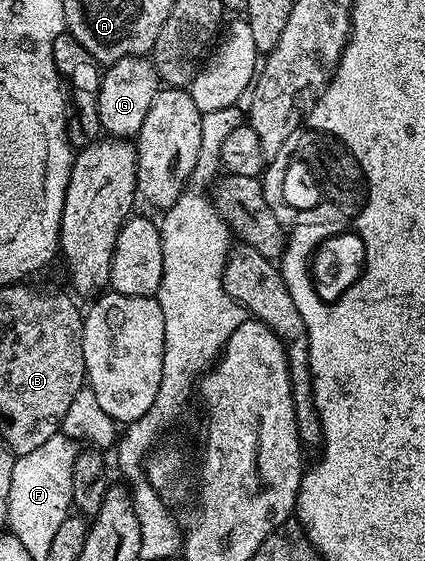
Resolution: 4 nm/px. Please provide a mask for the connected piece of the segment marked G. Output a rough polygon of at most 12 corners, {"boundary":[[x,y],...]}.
{"boundary":[[149,57],[104,68],[102,132],[132,140],[163,84]]}

